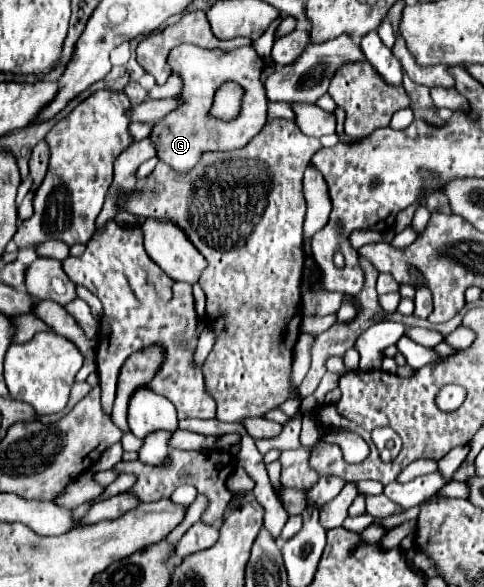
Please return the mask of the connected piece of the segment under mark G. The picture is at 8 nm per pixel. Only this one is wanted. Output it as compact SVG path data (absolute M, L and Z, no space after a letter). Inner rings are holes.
M179 45L175 47L167 63L173 75L179 75L183 81L183 89L177 95L181 105L167 113L153 125L149 139L155 143L157 159L167 163L175 171L189 171L193 169L201 155L207 151L233 151L245 147L267 123L267 101L263 89L263 73L267 75L267 63L255 53L253 47L239 47L231 51L221 49L201 49L195 45ZM223 81L235 81L245 89L245 101L237 121L217 121L207 115L209 105L213 103L213 93Z

